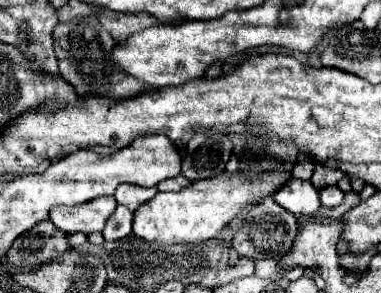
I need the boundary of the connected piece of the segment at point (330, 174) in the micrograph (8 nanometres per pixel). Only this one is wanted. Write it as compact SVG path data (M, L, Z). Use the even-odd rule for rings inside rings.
M323 163L321 165L315 165L315 173L311 177L311 183L317 187L317 189L323 189L327 185L337 185L339 179L343 179L345 173L343 171L335 171L333 167L325 167Z

